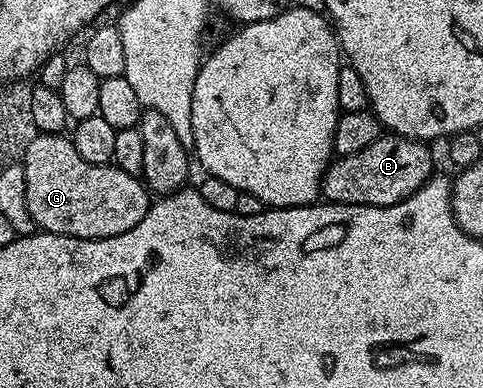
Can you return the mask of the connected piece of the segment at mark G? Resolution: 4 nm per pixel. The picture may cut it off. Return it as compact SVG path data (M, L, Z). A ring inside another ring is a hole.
M38 133L30 141L22 162L26 209L40 231L79 239L105 239L134 229L146 217L150 206L147 186L121 167L82 161L67 134Z

